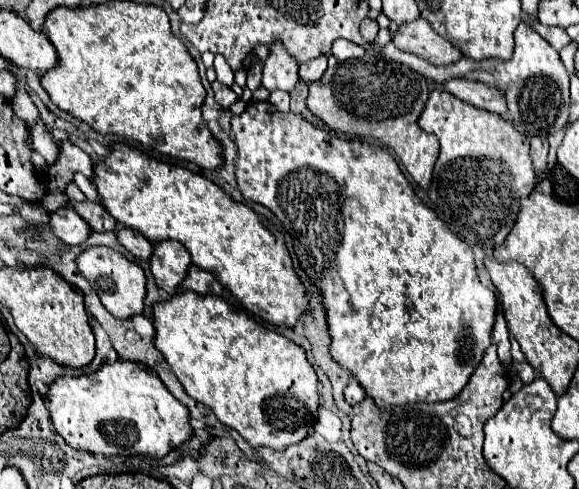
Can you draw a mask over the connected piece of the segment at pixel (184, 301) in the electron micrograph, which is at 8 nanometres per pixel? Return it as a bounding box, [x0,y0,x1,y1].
[153,290,319,450]

